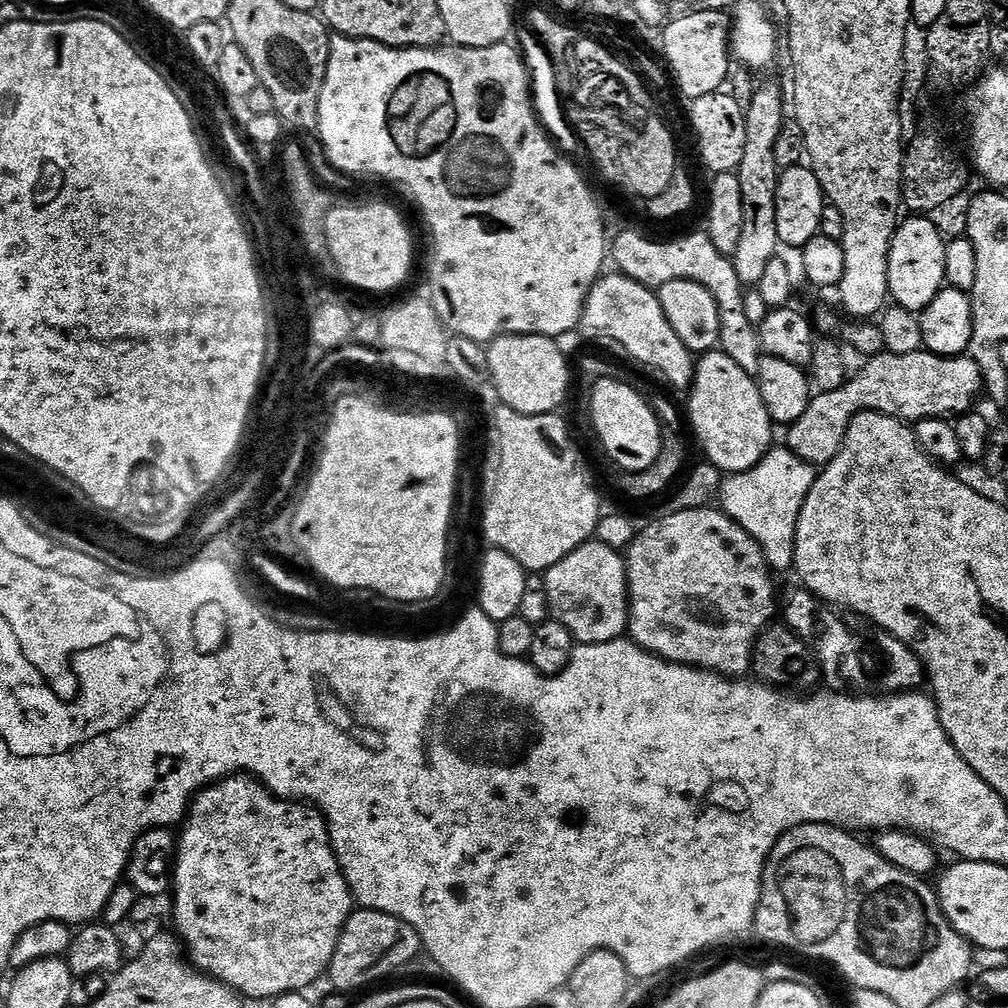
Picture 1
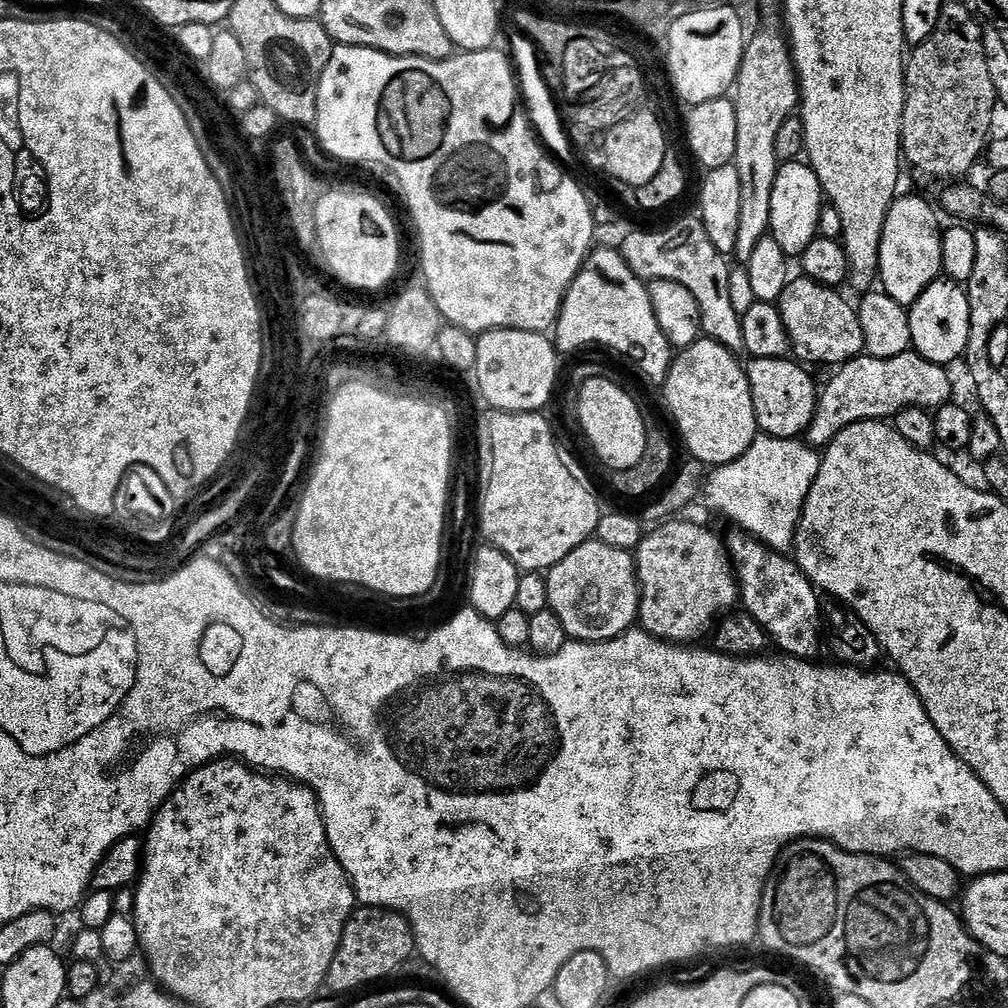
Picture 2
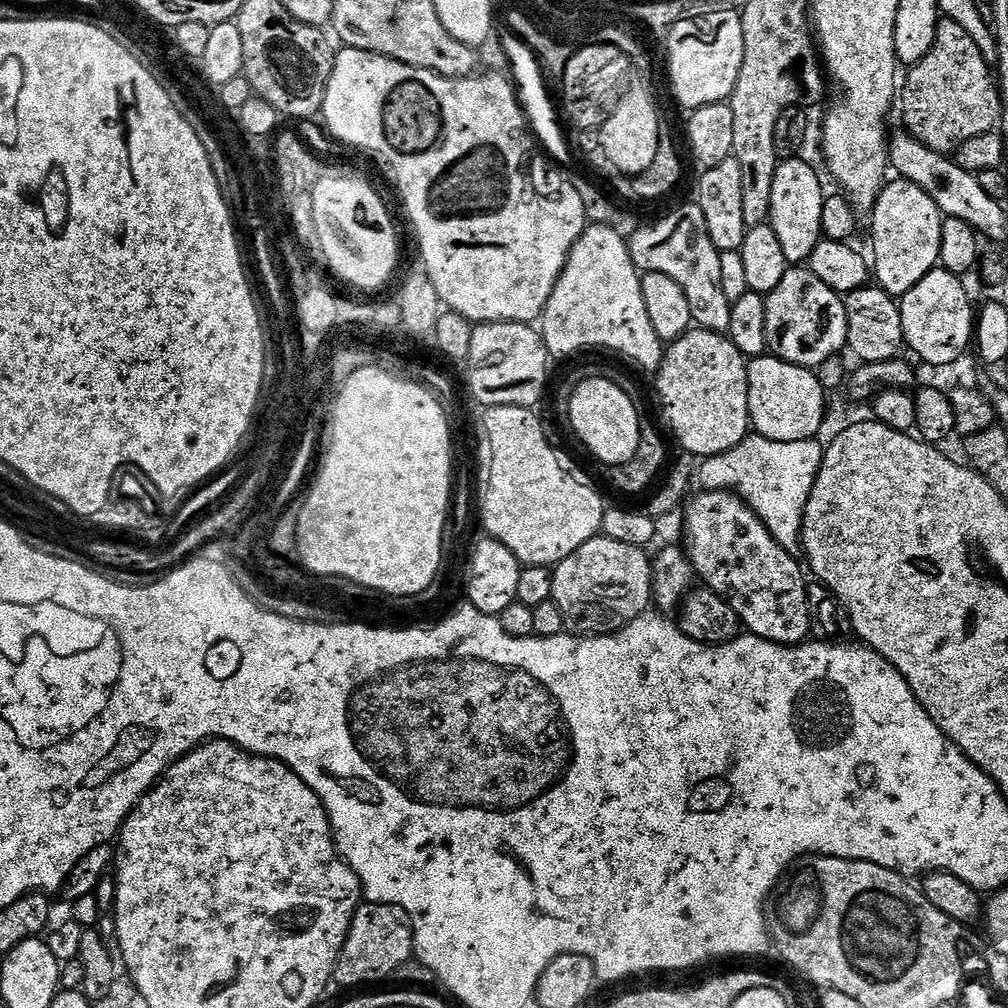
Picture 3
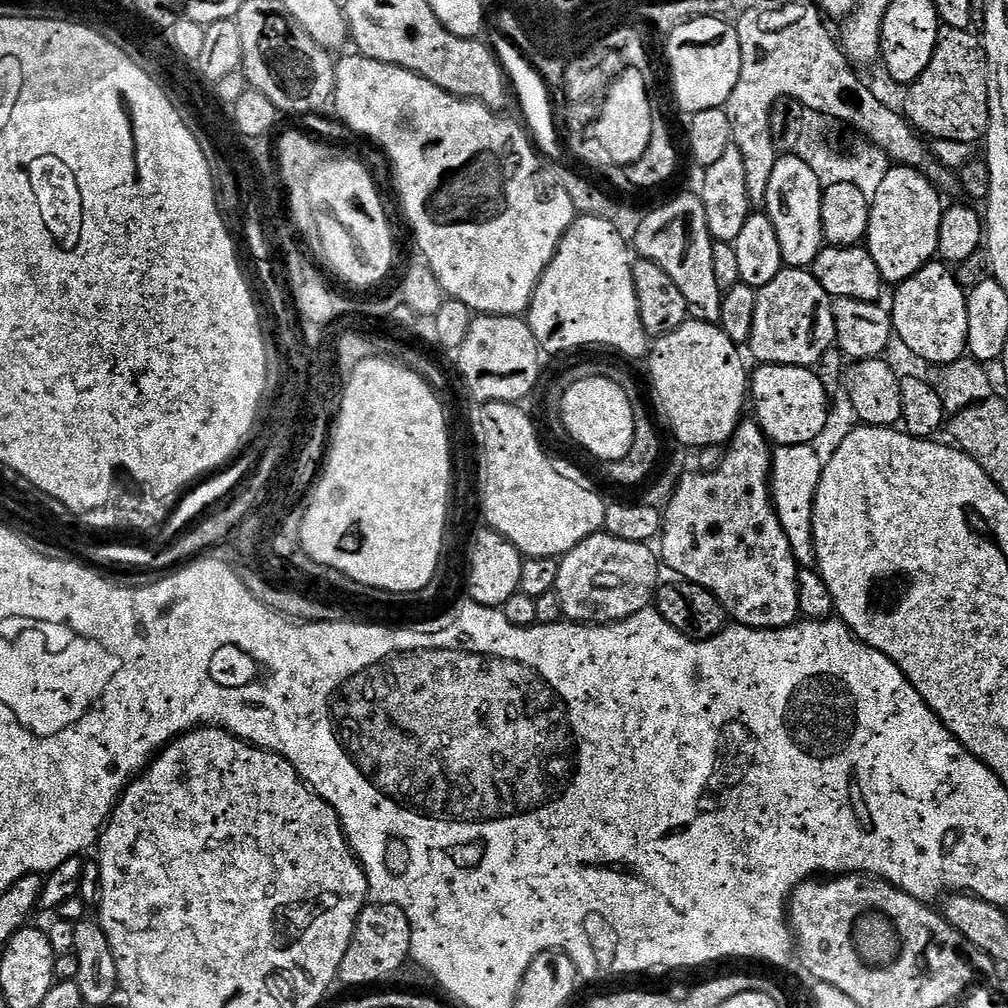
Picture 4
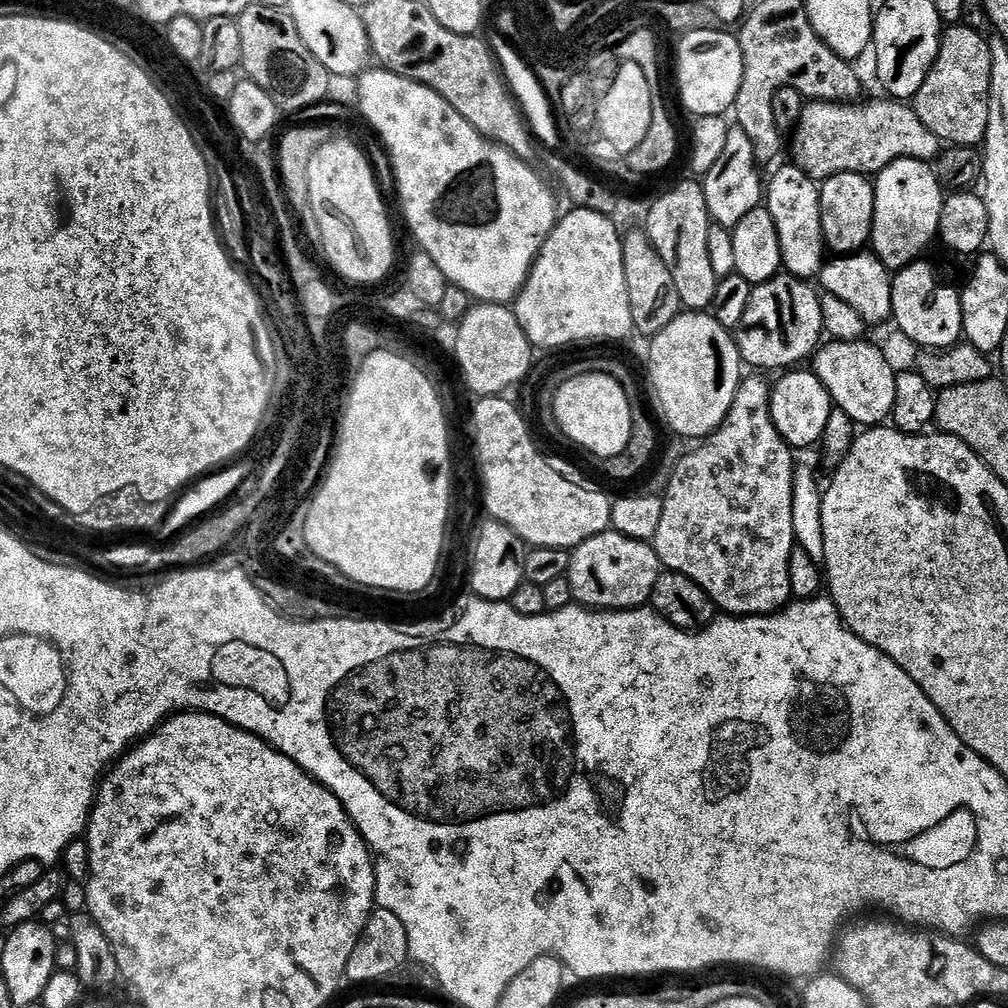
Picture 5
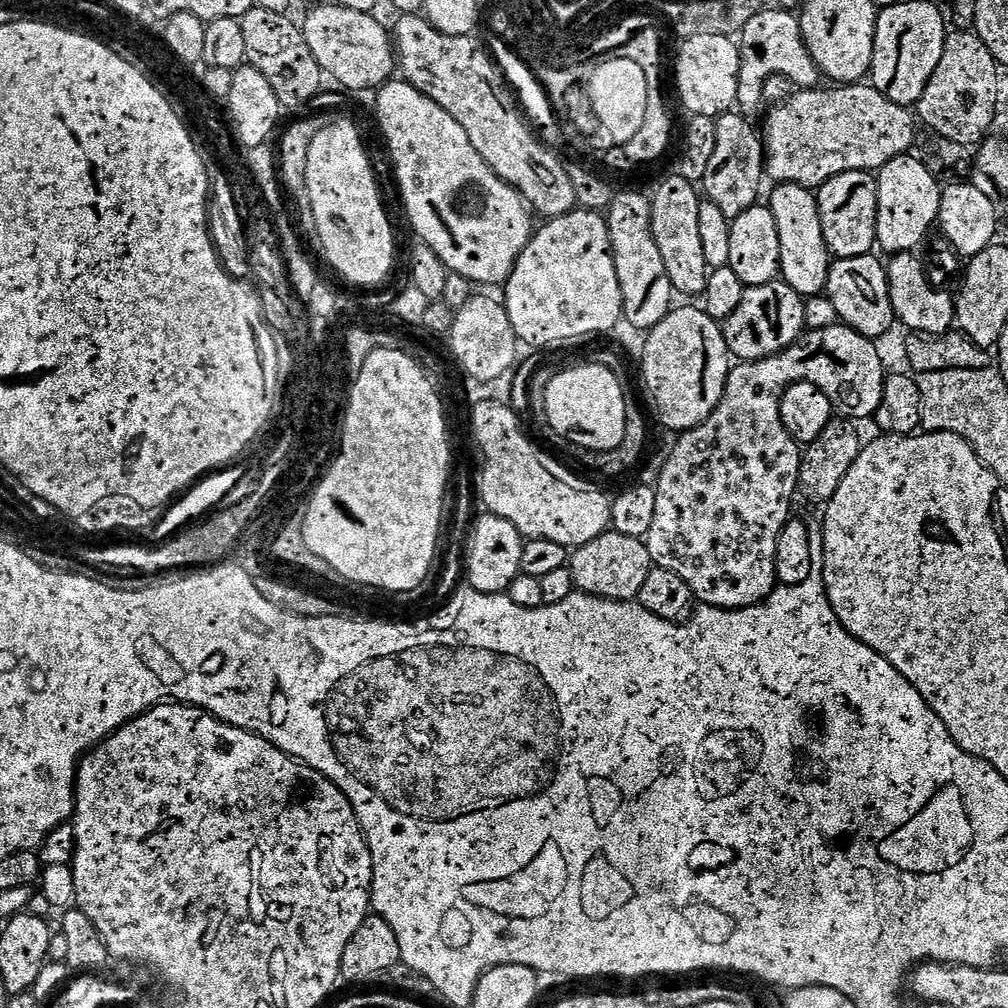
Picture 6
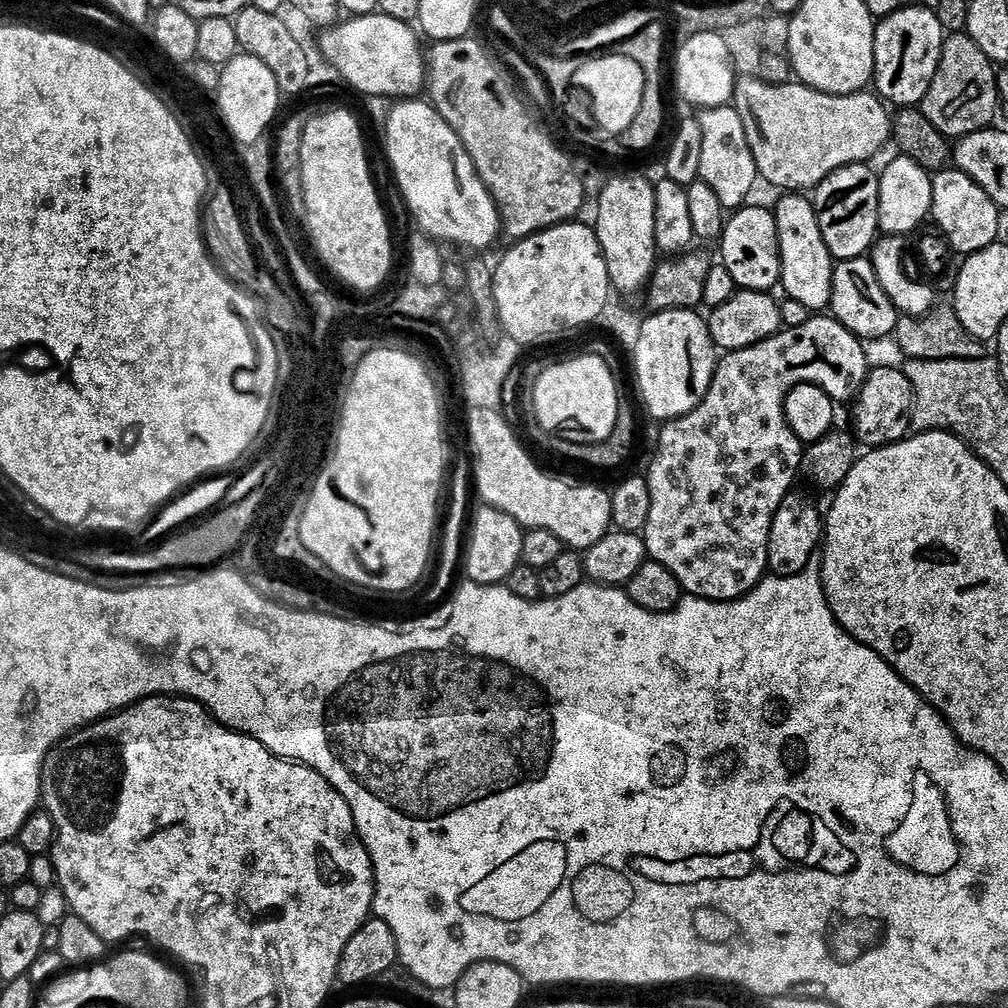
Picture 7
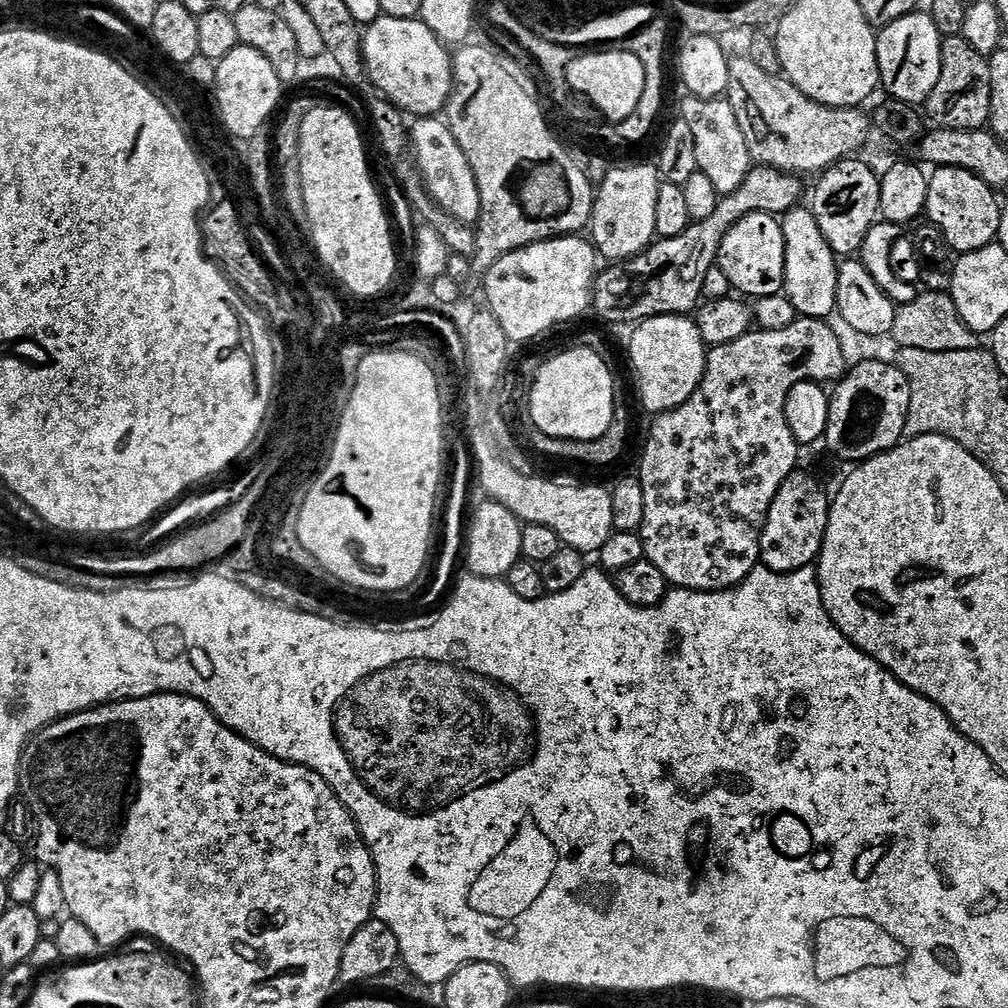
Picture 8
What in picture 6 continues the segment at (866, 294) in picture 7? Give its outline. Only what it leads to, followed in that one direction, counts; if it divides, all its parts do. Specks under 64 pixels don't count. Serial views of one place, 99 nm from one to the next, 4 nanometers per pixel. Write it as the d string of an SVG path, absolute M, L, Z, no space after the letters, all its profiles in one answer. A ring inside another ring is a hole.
M875 255L855 256L845 260L837 259L828 270L826 297L833 303L839 319L849 328L863 336L877 338L884 336L894 325L888 269L885 261L875 260Z

